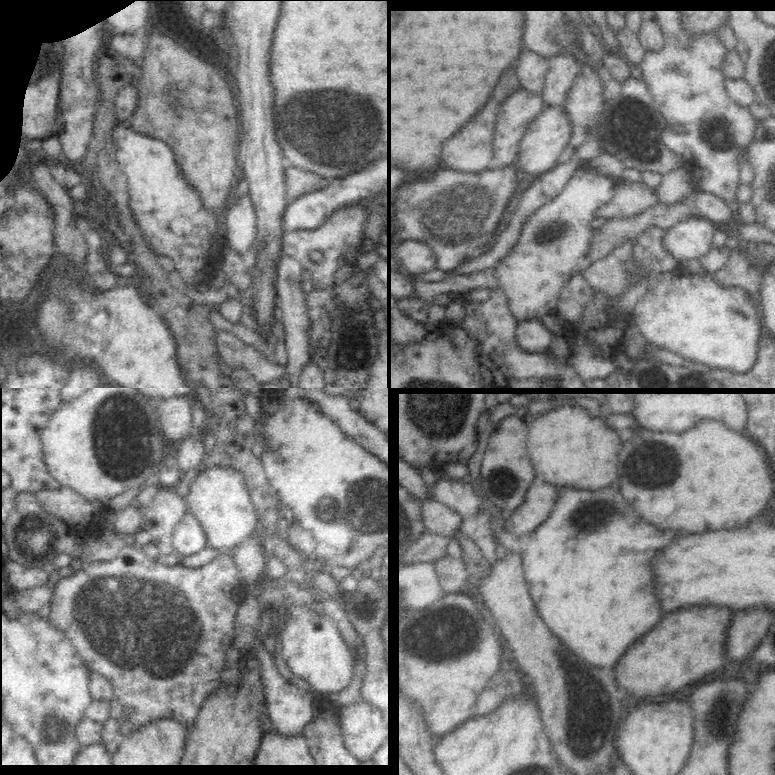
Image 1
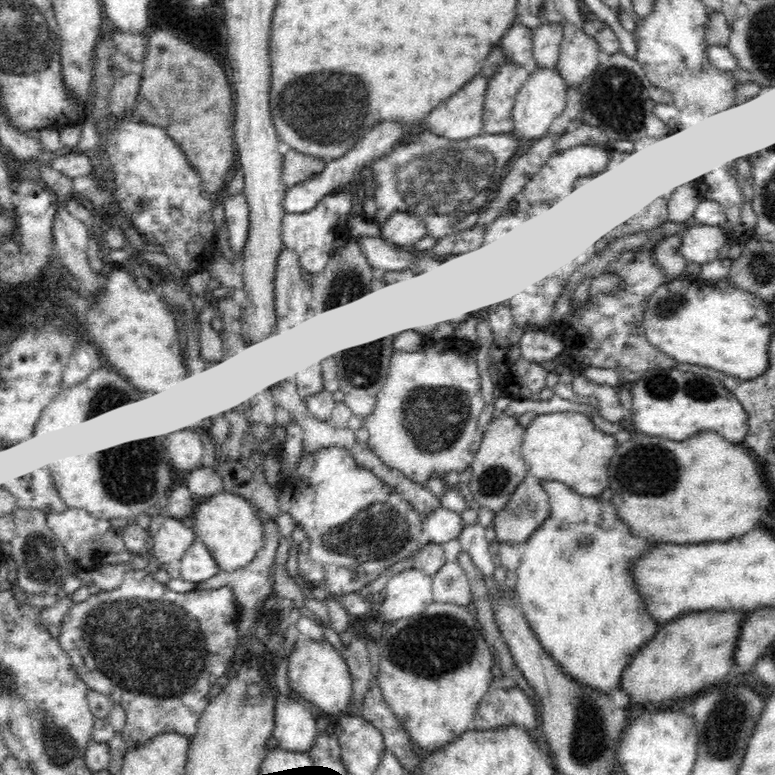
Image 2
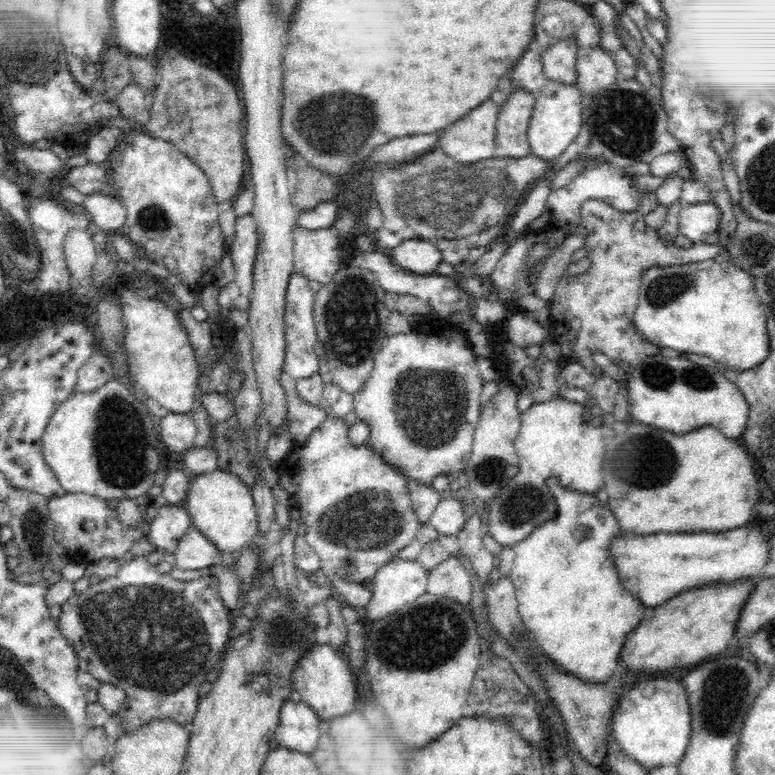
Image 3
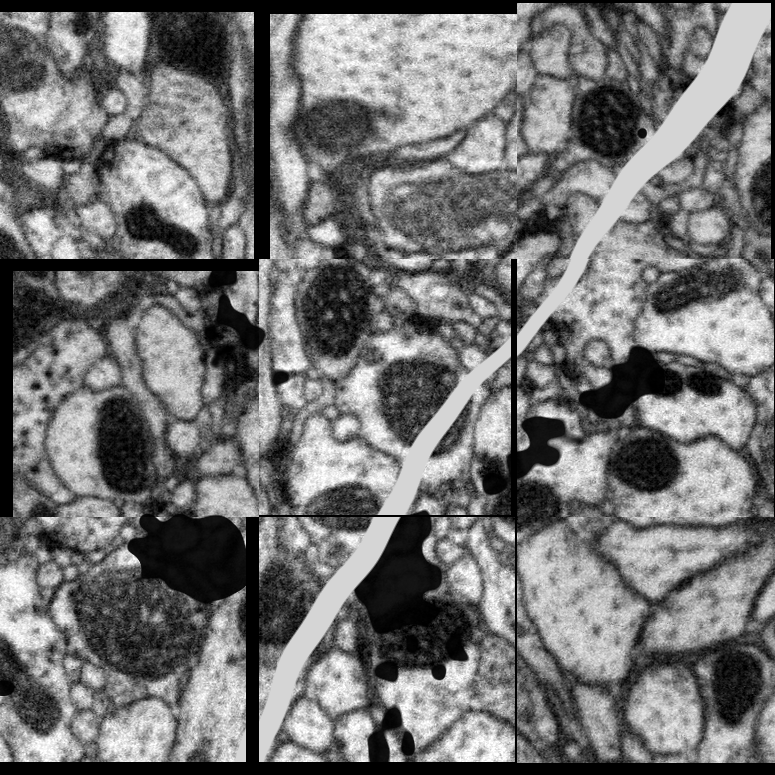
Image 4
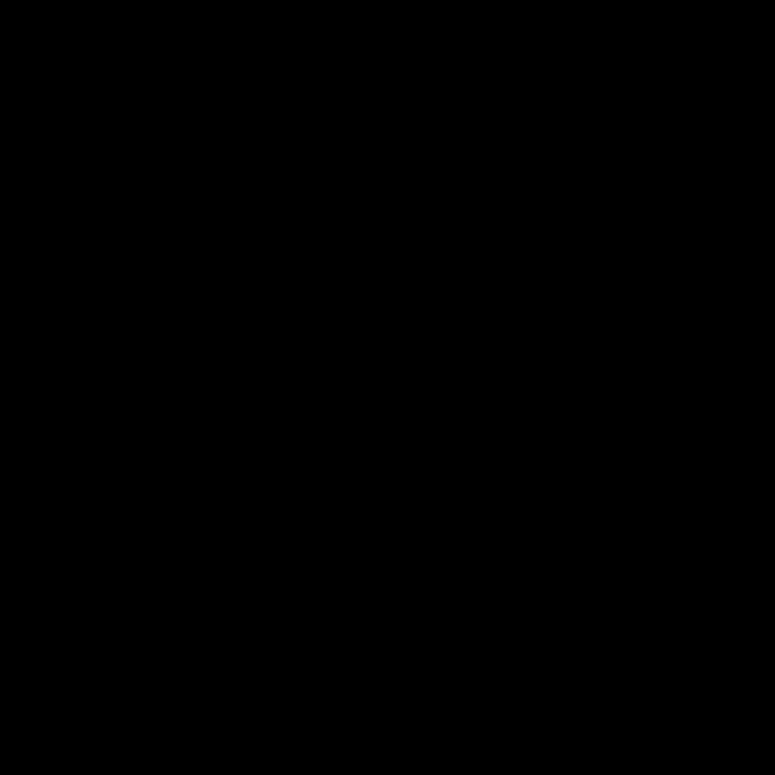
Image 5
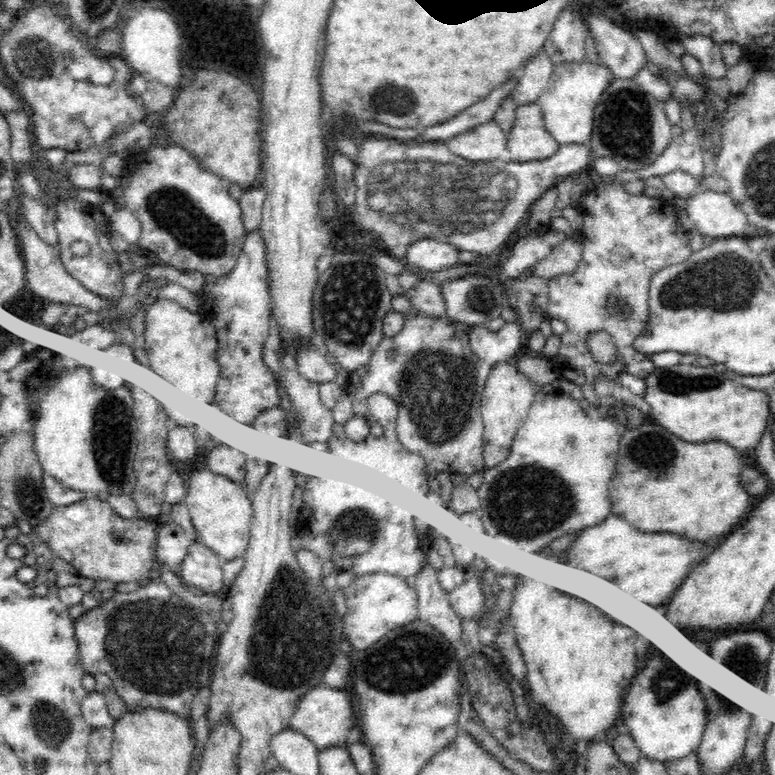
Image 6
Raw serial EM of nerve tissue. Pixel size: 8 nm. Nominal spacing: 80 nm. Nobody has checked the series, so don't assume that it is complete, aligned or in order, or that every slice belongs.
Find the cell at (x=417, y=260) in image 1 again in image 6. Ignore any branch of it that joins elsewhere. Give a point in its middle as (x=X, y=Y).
(x=427, y=254)

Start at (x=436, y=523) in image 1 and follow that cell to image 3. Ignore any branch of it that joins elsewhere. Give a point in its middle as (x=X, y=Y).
(x=448, y=519)

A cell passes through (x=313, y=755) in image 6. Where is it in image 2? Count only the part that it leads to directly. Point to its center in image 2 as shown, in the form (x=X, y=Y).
(x=294, y=721)

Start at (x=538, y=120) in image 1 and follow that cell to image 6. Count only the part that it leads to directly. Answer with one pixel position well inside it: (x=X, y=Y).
(x=567, y=105)

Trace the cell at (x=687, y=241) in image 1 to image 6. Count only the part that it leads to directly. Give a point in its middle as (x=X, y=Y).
(x=715, y=214)

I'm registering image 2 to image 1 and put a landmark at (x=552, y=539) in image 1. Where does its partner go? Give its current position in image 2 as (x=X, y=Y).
(x=545, y=541)

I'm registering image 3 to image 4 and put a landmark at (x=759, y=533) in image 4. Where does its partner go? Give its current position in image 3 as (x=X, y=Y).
(x=756, y=543)

